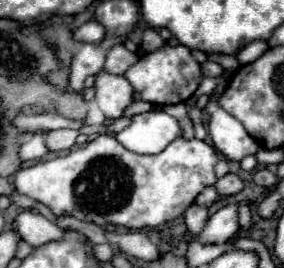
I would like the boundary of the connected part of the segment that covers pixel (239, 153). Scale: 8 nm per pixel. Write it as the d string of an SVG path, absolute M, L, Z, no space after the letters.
M210 94L208 104L204 110L210 114L208 120L208 134L214 142L214 148L222 152L226 158L240 162L248 154L256 154L260 144L244 130L244 126L232 118L222 106L220 106L220 96Z

